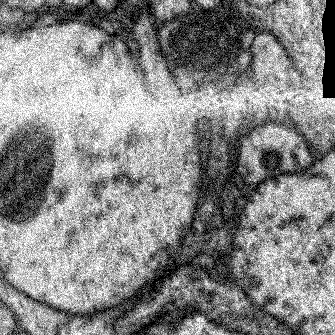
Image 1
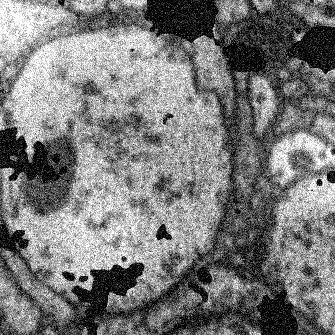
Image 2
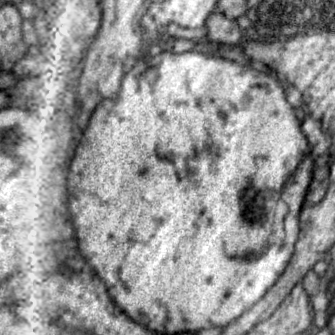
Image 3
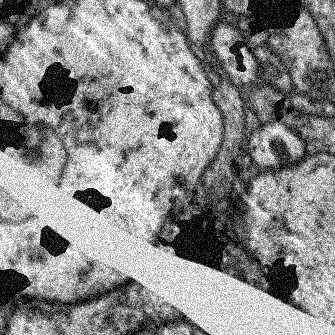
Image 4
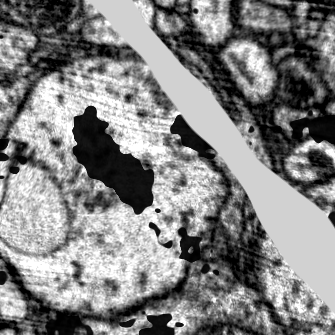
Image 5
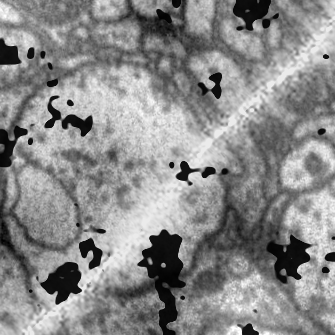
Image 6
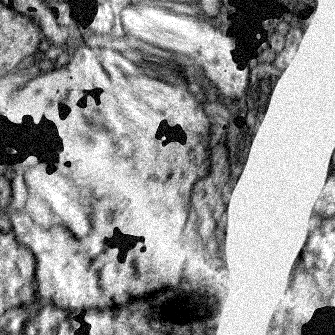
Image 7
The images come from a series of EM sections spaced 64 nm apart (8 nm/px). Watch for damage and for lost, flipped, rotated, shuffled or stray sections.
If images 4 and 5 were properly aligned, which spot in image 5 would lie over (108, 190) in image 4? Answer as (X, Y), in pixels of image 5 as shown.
(121, 241)

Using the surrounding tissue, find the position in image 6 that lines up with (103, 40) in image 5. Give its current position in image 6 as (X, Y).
(108, 40)

